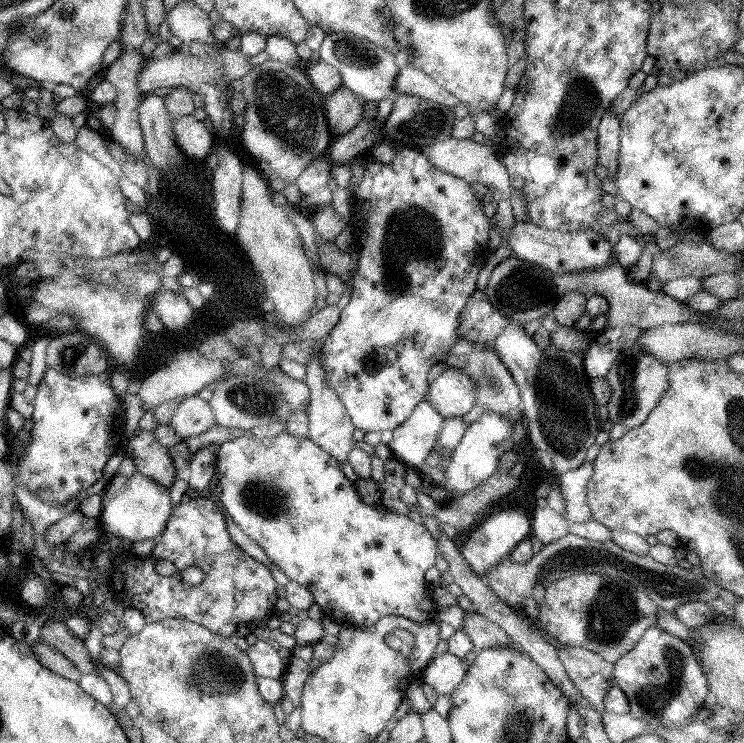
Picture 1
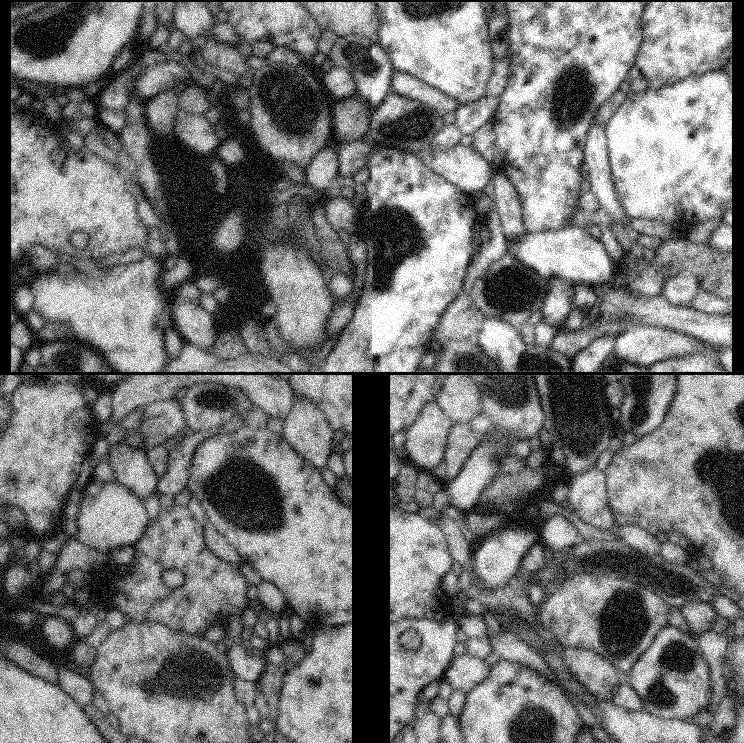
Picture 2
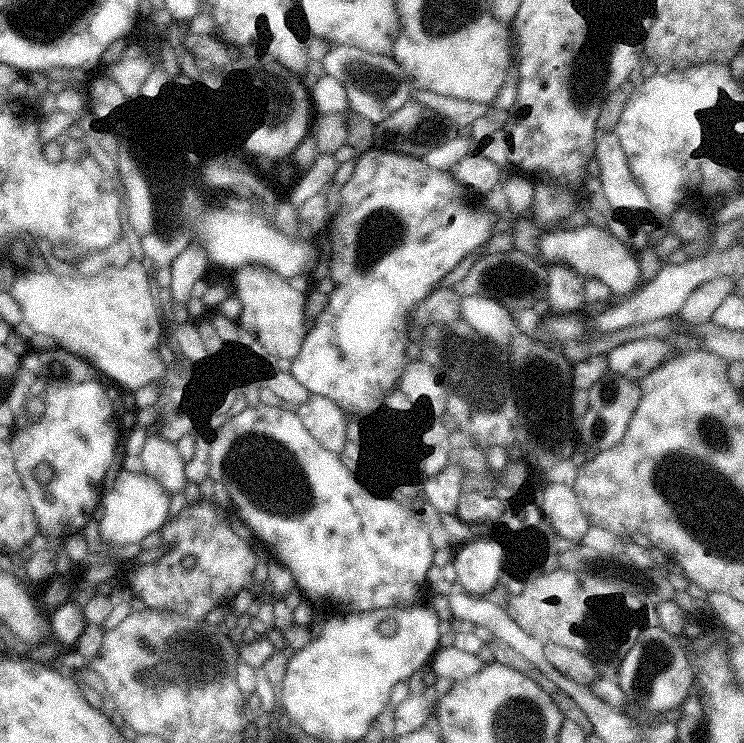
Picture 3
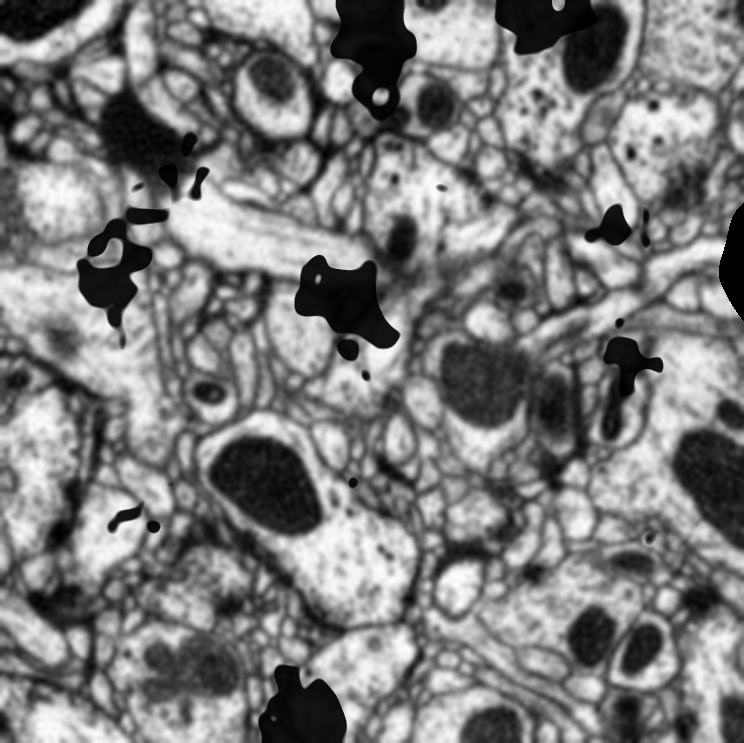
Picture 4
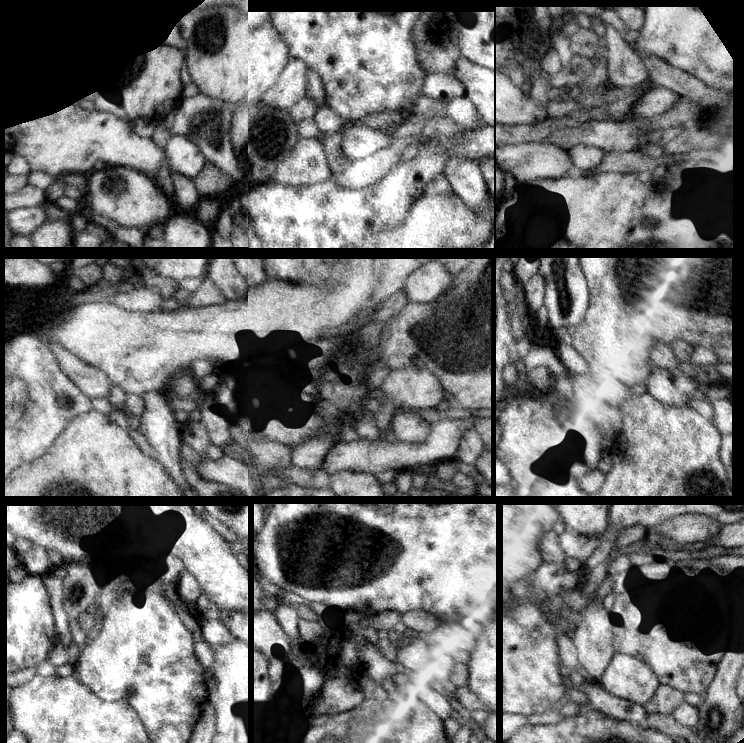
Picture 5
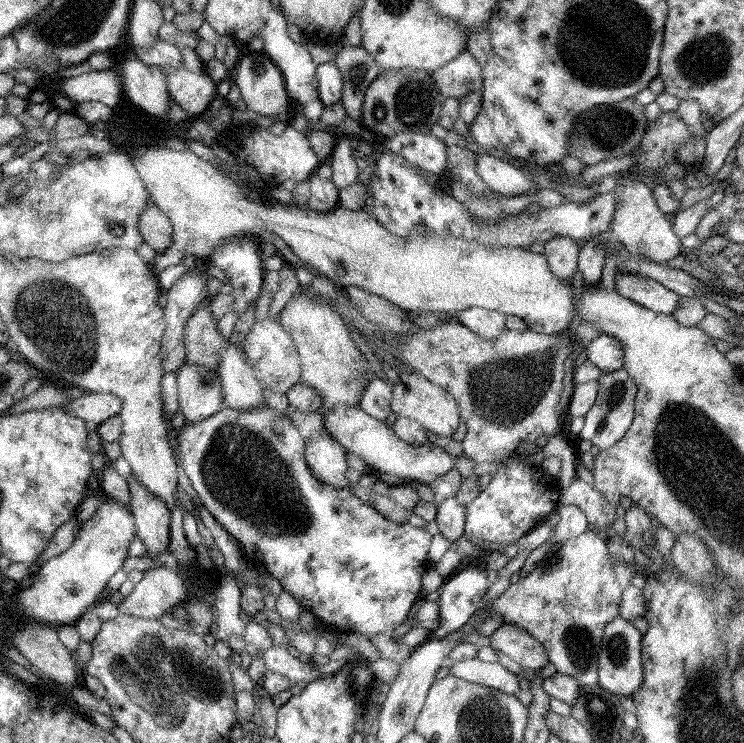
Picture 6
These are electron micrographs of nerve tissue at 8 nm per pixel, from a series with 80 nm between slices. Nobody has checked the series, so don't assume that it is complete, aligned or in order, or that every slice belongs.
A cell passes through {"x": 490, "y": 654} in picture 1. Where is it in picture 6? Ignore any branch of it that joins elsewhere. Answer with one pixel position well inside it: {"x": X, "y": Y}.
{"x": 476, "y": 733}

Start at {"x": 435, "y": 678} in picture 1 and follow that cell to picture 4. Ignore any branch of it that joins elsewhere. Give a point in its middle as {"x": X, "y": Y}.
{"x": 439, "y": 682}

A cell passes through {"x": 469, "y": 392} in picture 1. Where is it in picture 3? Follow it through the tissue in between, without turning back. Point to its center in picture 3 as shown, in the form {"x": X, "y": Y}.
{"x": 424, "y": 387}

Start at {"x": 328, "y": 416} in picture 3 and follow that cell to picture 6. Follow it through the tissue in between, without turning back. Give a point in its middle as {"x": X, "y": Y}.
{"x": 328, "y": 459}

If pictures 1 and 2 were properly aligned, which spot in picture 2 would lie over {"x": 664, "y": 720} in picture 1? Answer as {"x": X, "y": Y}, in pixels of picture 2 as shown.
{"x": 681, "y": 723}

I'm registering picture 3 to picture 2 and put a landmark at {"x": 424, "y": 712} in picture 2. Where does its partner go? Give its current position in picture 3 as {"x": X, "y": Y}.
{"x": 407, "y": 702}

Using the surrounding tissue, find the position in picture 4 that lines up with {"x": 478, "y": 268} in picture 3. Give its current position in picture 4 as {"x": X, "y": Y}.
{"x": 488, "y": 278}

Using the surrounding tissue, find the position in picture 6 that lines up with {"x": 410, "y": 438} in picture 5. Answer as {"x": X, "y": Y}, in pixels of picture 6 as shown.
{"x": 405, "y": 445}

